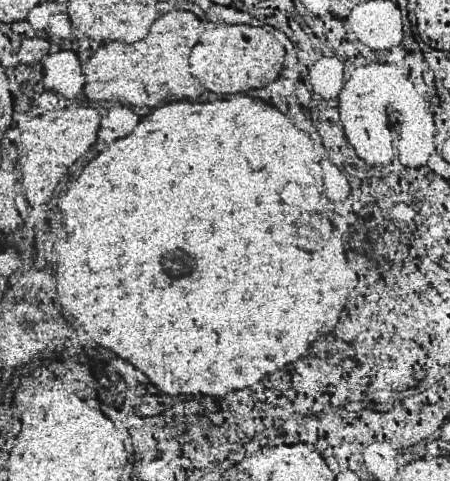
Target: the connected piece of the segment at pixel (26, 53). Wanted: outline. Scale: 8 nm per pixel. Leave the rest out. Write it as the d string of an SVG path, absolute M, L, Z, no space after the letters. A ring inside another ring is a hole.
M30 37L30 39L22 41L22 47L18 51L18 59L24 65L34 65L34 63L40 63L48 55L48 49L50 49L50 43L46 39Z

